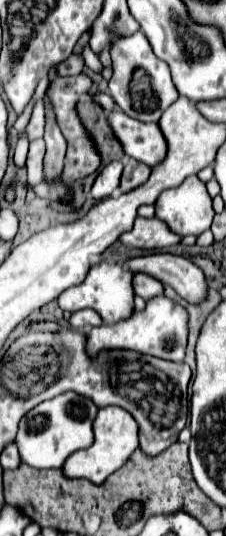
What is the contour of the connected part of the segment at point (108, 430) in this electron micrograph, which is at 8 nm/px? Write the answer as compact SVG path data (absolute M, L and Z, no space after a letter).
M102 407L94 421L94 443L88 449L74 453L74 457L68 457L68 461L64 463L64 473L66 477L88 479L100 485L110 473L118 471L130 459L138 445L138 423L134 421L134 417L128 415L128 411L122 407Z

